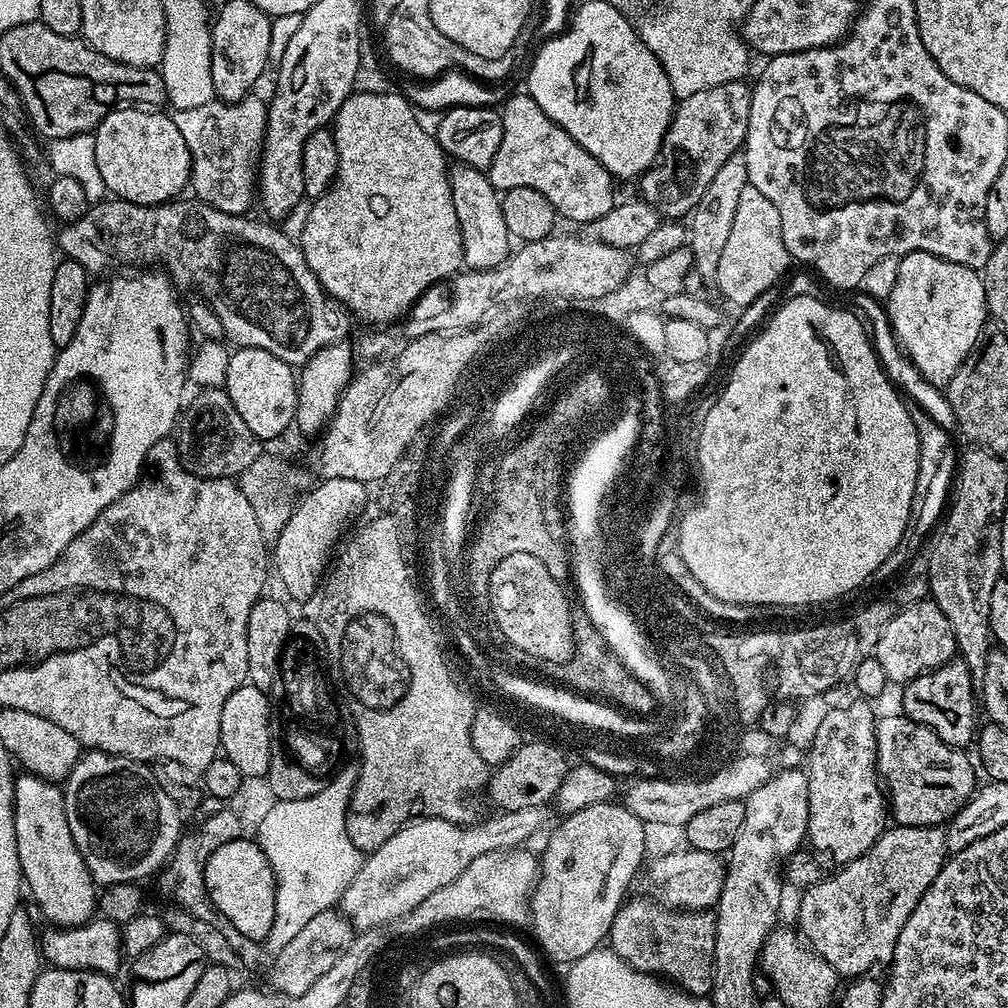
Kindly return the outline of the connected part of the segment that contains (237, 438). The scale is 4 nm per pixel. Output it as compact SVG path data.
M223 387L200 388L196 393L193 400L191 397L187 401L174 436L182 466L204 480L238 478L262 455L262 442L250 431L250 426L246 426L238 410L234 410L234 402L230 402Z

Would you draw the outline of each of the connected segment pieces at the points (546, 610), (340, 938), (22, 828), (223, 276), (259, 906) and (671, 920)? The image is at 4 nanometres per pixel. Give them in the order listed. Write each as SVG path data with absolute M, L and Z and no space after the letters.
M510 554L510 558L502 558L498 566L490 574L489 598L492 600L493 617L502 634L519 648L528 648L549 655L556 663L568 660L574 650L574 634L572 633L572 608L568 604L568 596L564 593L565 585L551 577L550 570L538 562L531 554Z
M327 908L322 910L322 914L314 914L314 918L302 926L302 931L295 938L290 938L290 942L286 942L280 952L275 953L271 987L277 992L283 992L285 996L306 994L306 990L310 990L310 986L314 986L314 982L318 982L318 978L330 970L330 966L334 966L336 959L353 939L352 923L343 911Z
M17 775L12 786L12 809L20 875L27 891L28 888L32 891L41 914L59 929L77 928L79 924L87 924L98 912L98 885L92 879L78 846L74 846L70 822L66 822L66 806L61 785L51 780L43 780L41 776Z
M105 198L89 207L86 218L65 223L61 227L64 229L55 233L54 240L67 259L78 262L78 266L90 274L144 266L147 260L157 260L161 264L157 265L164 270L171 264L192 264L193 274L200 276L196 284L204 291L201 292L203 299L208 301L214 314L218 314L225 337L241 348L270 350L274 358L282 358L287 364L303 366L318 350L339 345L339 340L347 338L354 325L353 317L344 305L330 299L293 237L291 240L286 233L279 232L275 223L248 220L247 215L223 213L195 199L184 199L149 206Z
M241 838L226 842L226 846L218 846L218 850L214 850L204 863L204 889L214 907L230 918L230 926L234 926L234 930L246 934L246 938L251 940L267 941L268 931L274 922L276 879L266 854L255 839Z
M625 899L608 931L607 943L613 952L638 972L657 978L667 978L675 987L691 996L708 996L712 991L712 963L716 941L716 917L708 910L673 910L663 903Z

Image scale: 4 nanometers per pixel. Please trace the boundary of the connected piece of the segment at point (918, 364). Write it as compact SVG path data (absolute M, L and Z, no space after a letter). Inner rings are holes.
M925 252L900 257L898 282L886 301L888 320L914 367L928 384L940 390L958 374L966 354L978 342L989 319L983 275L977 269ZM985 320L985 321L984 321Z

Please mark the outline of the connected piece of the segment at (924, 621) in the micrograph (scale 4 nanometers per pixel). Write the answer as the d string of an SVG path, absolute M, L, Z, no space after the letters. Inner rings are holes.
M925 598L916 604L906 605L898 614L894 614L894 618L890 618L890 622L886 622L886 630L882 630L882 638L878 638L878 646L874 655L876 661L882 666L882 670L886 670L888 681L893 685L903 686L921 676L923 672L940 668L957 655L954 630L950 626L946 614L942 614L940 607L931 598Z

